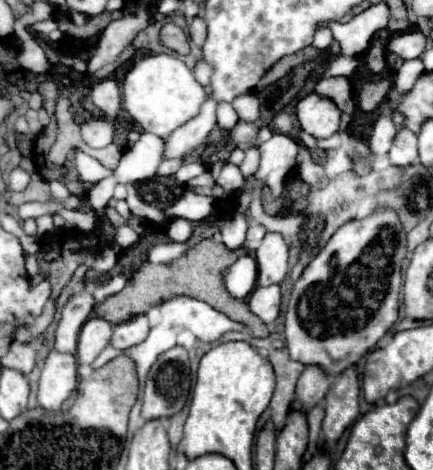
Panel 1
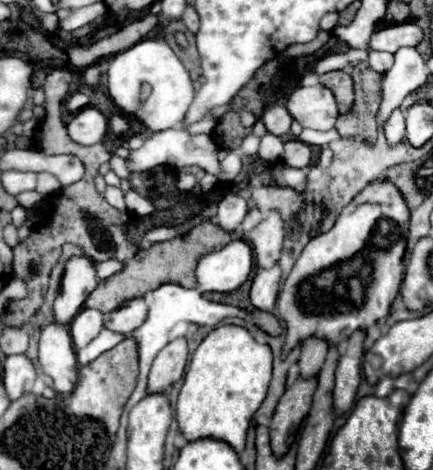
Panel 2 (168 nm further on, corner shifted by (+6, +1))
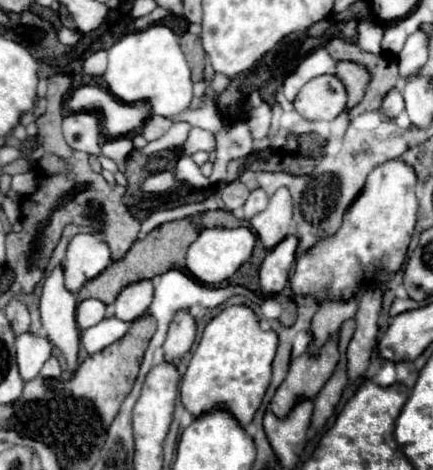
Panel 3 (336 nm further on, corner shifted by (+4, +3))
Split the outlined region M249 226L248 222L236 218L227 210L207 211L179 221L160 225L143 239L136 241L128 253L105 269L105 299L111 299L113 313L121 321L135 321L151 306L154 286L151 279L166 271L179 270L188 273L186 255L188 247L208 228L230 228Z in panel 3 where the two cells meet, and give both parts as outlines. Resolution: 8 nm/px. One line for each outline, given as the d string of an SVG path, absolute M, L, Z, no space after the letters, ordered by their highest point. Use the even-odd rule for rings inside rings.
M209 210L179 221L160 225L154 231L148 233L145 238L136 241L122 259L114 261L105 269L105 299L111 299L111 303L114 303L117 295L127 285L137 283L142 279L151 280L156 275L163 275L166 271L179 270L188 273L185 263L188 247L199 238L202 230L208 228L235 229L241 226L249 226L249 223L236 218L234 214L227 210Z
M142 279L137 283L127 285L113 303L113 313L121 321L135 321L151 306L154 297L154 286L151 280Z

